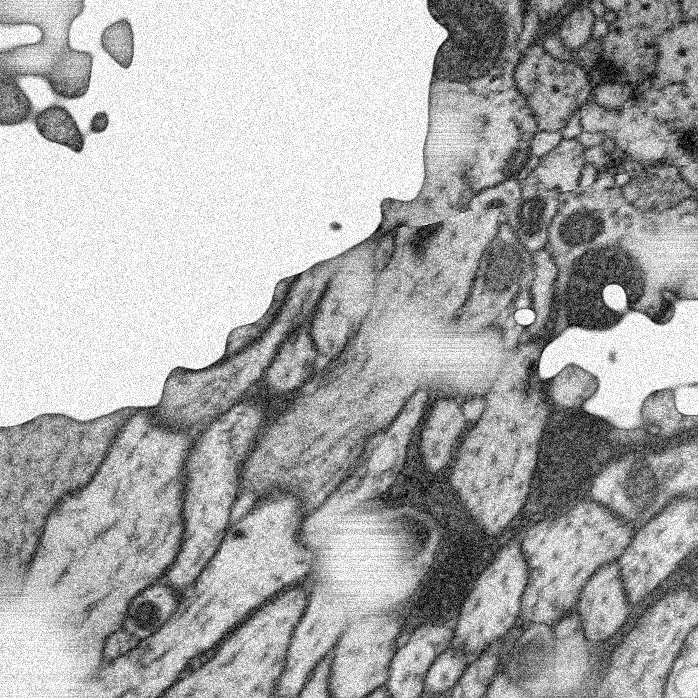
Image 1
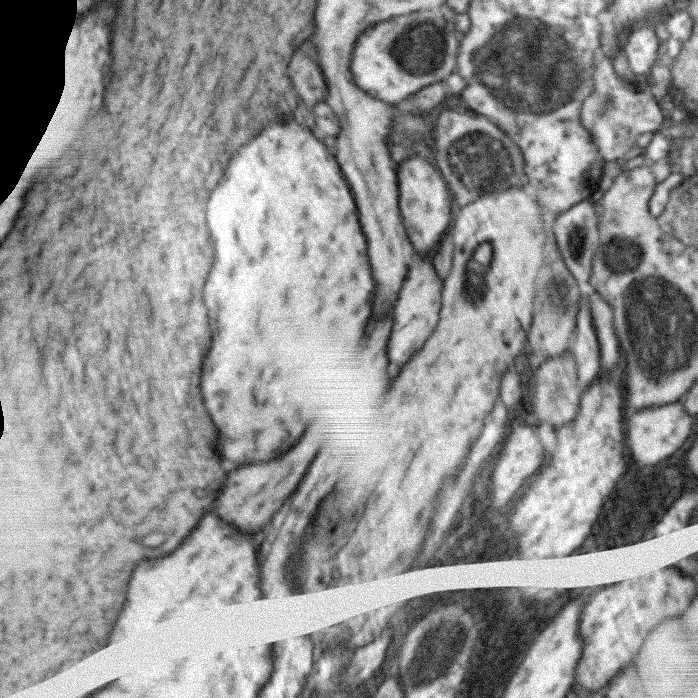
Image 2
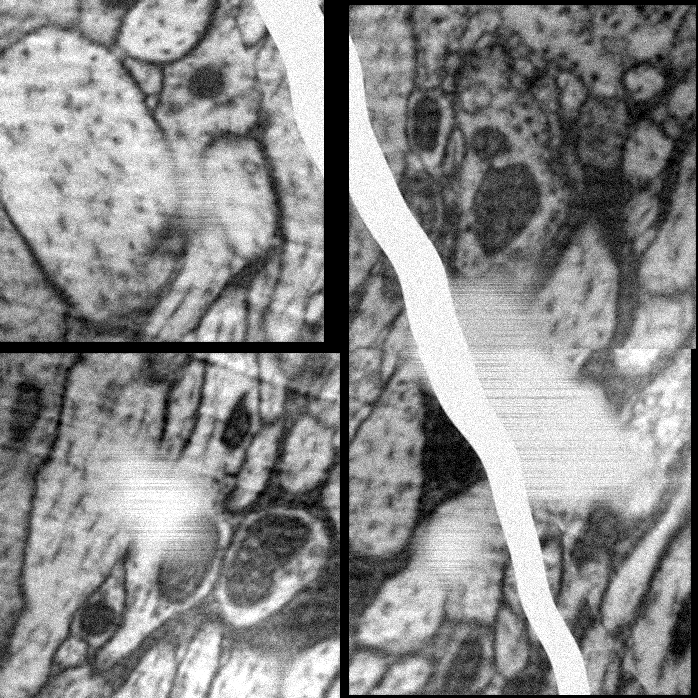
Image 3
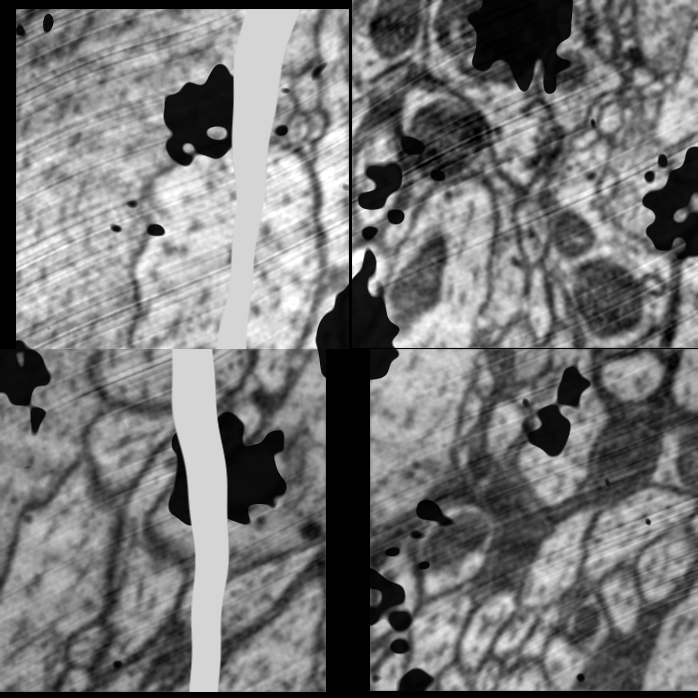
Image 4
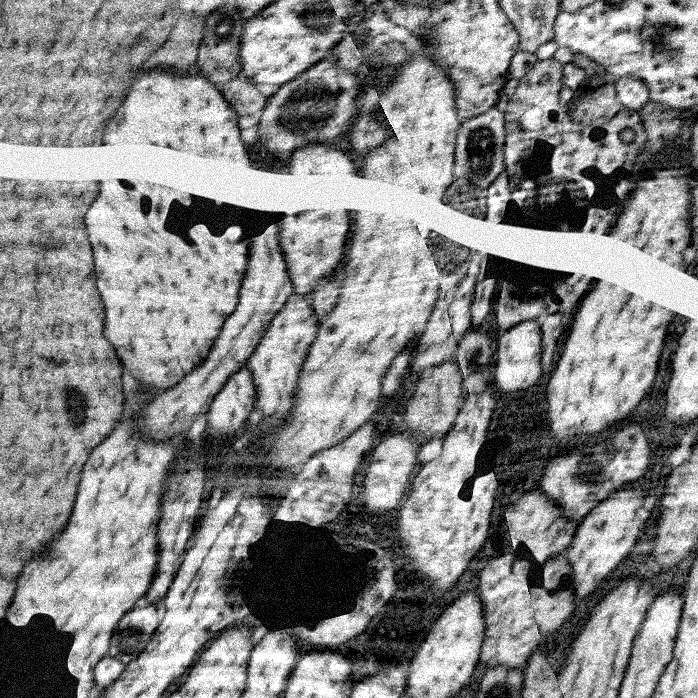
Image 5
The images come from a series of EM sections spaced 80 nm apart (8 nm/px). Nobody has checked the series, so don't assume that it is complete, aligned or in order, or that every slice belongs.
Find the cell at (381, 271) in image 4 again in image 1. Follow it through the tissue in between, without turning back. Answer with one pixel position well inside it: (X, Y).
(348, 295)

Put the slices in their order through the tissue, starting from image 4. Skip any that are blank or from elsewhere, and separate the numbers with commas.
4, 2, 1, 5, 3

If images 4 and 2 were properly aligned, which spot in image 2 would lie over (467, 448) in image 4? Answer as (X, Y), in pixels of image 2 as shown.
(481, 470)

